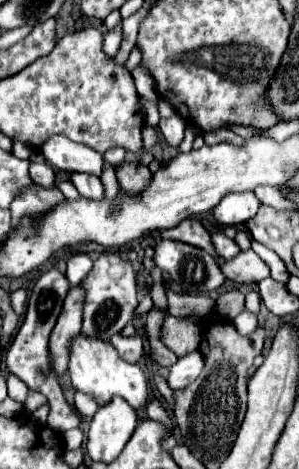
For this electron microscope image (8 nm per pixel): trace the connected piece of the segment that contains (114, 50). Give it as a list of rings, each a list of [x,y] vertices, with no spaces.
[[[122,22],[118,26],[114,26],[110,32],[106,32],[104,36],[104,52],[108,56],[116,56],[120,50],[120,42],[122,42]]]

